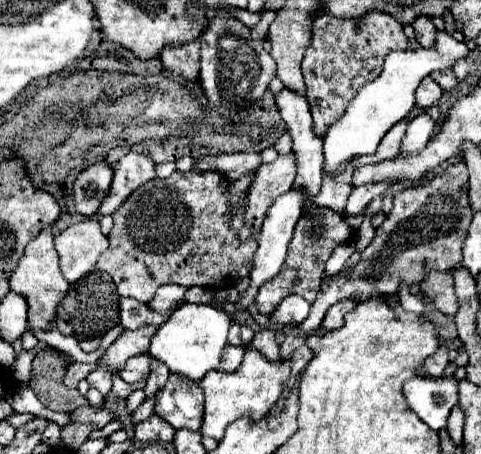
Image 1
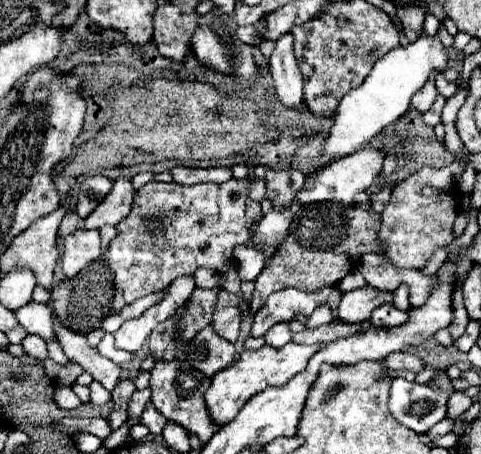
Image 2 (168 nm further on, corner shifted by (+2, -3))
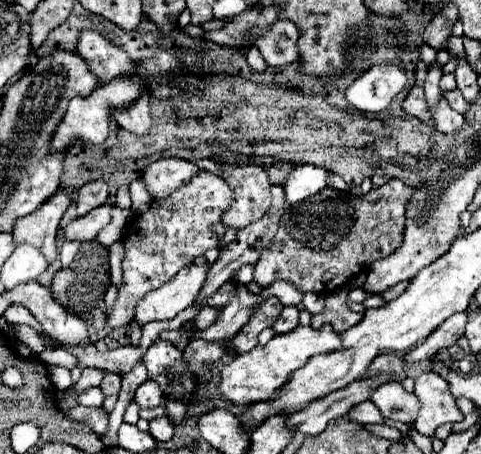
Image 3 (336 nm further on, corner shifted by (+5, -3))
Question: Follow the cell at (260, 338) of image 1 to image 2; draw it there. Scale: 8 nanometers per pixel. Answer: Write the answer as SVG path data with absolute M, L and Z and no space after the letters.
M280 323L280 325L274 325L264 335L264 339L266 339L266 345L270 345L274 349L280 349L280 347L284 347L292 339L292 331L288 329L288 323Z

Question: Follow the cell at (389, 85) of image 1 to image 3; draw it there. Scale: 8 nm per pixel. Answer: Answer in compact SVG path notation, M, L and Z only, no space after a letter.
M377 65L355 79L349 85L345 97L355 109L363 113L377 113L385 111L405 85L407 75L401 65Z

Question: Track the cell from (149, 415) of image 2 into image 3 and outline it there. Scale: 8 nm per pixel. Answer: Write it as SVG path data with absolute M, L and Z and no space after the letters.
M147 379L145 385L139 385L139 389L135 391L135 403L141 409L149 409L149 407L159 407L163 403L163 391L159 389L157 381Z

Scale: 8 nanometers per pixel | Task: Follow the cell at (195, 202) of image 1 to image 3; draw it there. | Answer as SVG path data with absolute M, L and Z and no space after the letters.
M199 171L187 185L183 185L181 189L175 189L169 197L165 197L161 201L155 199L143 215L135 217L135 221L131 223L131 229L125 235L123 283L119 287L117 301L105 313L109 329L119 329L119 327L129 325L131 319L133 319L137 301L141 301L149 291L153 291L153 289L161 287L165 281L169 281L179 269L183 269L185 265L191 265L193 257L203 255L207 249L217 247L217 235L211 231L211 225L221 221L221 213L223 213L223 209L227 209L227 205L231 201L233 201L233 191L229 189L229 185L219 175L213 175L209 171Z

